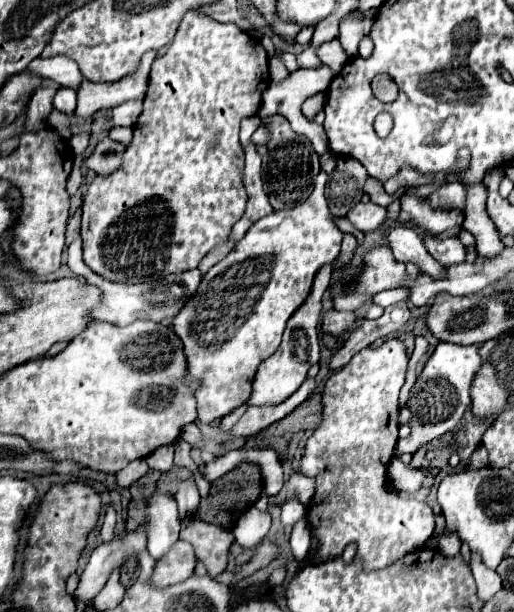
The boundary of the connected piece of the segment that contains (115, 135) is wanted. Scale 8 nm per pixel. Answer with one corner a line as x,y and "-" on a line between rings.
115,127
109,131
109,137
121,145
129,145
129,141
133,139
133,129
131,127

